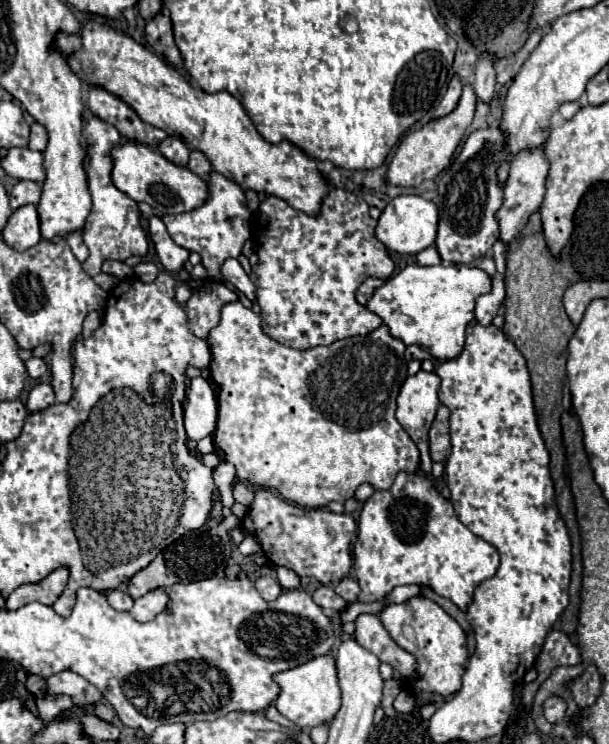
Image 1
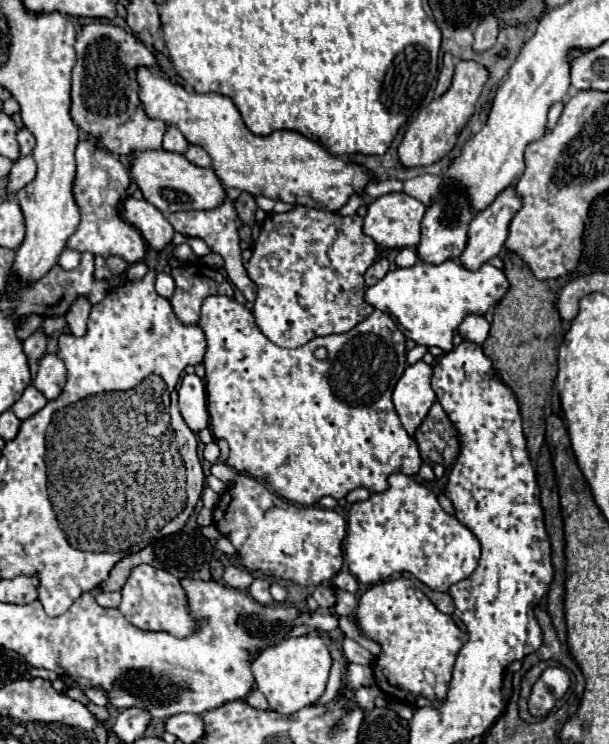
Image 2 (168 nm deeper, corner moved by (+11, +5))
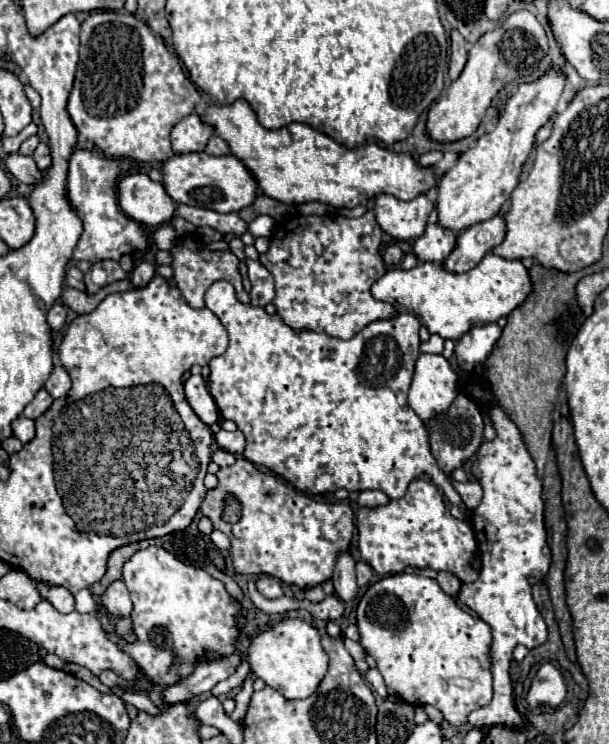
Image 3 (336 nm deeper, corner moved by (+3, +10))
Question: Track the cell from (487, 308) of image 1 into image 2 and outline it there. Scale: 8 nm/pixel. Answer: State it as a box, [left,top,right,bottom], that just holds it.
[459,314,489,344]

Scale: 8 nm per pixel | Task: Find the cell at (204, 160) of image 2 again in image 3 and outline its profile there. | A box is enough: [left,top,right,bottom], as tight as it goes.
[205,135,229,155]

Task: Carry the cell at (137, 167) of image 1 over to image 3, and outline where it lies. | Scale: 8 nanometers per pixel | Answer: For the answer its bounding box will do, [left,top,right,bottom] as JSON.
[163,151,259,213]

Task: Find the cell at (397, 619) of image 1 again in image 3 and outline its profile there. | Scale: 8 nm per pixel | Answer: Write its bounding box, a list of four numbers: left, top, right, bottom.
[357,573,493,727]

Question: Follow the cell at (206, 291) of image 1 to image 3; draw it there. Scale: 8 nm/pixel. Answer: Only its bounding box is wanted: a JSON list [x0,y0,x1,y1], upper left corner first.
[169,235,249,309]

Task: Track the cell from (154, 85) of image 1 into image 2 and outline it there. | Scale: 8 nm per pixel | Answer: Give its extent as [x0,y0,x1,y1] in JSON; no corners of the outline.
[135,66,369,212]

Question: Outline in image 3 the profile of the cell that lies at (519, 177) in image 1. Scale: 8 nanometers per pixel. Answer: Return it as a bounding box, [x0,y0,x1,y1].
[443,215,505,273]

